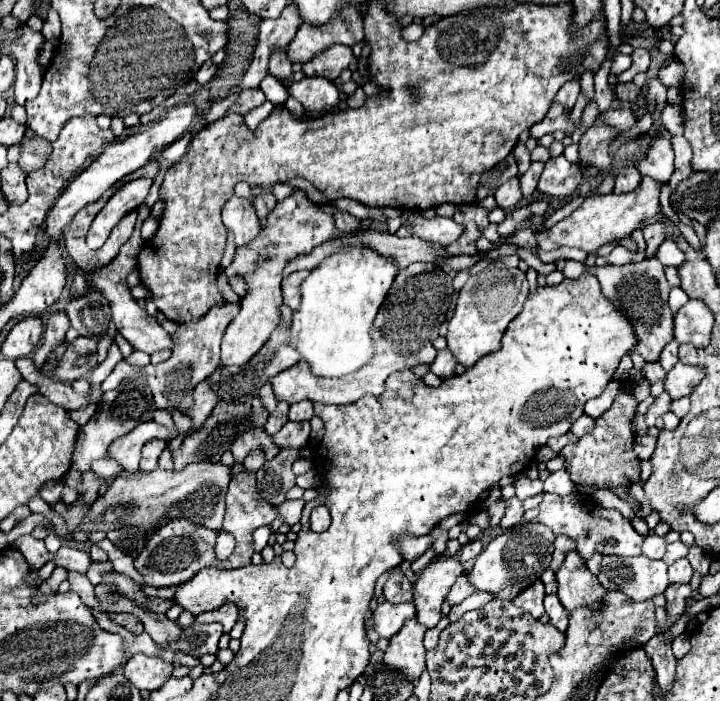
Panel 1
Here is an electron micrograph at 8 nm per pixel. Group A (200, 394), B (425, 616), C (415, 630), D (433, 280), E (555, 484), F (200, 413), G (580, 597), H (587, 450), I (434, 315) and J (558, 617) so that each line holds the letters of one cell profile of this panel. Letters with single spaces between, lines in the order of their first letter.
A F
B
C
D I
E
G
H
J

